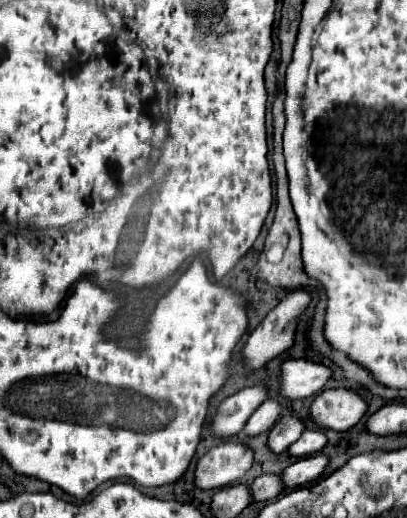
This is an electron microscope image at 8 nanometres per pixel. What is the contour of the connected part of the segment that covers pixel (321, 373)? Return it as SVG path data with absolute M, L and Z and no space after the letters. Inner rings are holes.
M289 359L281 365L281 395L303 399L319 393L331 379L331 369L309 359Z

